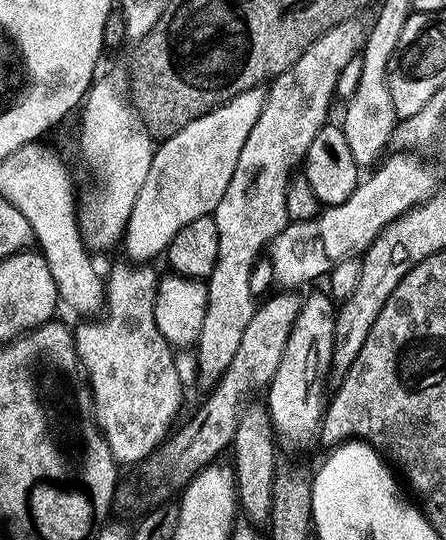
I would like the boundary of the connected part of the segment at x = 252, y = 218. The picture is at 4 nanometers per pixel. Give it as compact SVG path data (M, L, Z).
M357 17L334 25L329 31L319 35L306 49L306 53L302 53L302 57L298 57L298 61L290 65L290 69L271 80L261 116L251 129L222 201L218 202L214 212L218 225L218 261L206 280L206 318L202 320L202 333L194 345L200 375L208 385L215 384L220 374L230 365L230 361L234 361L234 353L238 353L238 344L242 341L242 332L246 325L250 325L250 317L254 317L258 306L257 300L252 300L252 270L256 267L256 258L265 254L268 244L274 237L278 237L278 233L282 233L282 229L290 221L286 213L288 181L301 166L305 153L310 149L310 141L318 137L318 129L322 129L329 122L328 110L331 109L332 99L334 100L336 95L339 74L352 57L364 50L370 27L362 20L363 18Z

